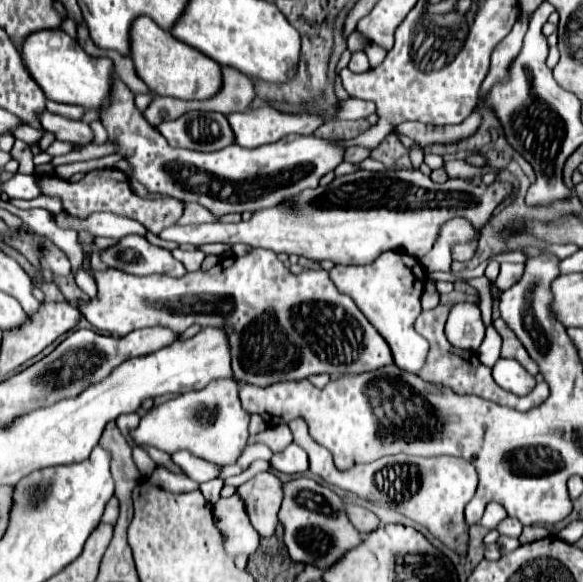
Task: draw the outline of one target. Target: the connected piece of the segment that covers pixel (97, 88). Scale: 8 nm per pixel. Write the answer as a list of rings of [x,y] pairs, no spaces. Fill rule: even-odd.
[[[44,29],[28,35],[22,43],[22,61],[26,71],[40,83],[46,99],[58,103],[72,103],[84,109],[102,109],[108,105],[114,65],[108,57],[88,55],[68,33],[62,29]]]

